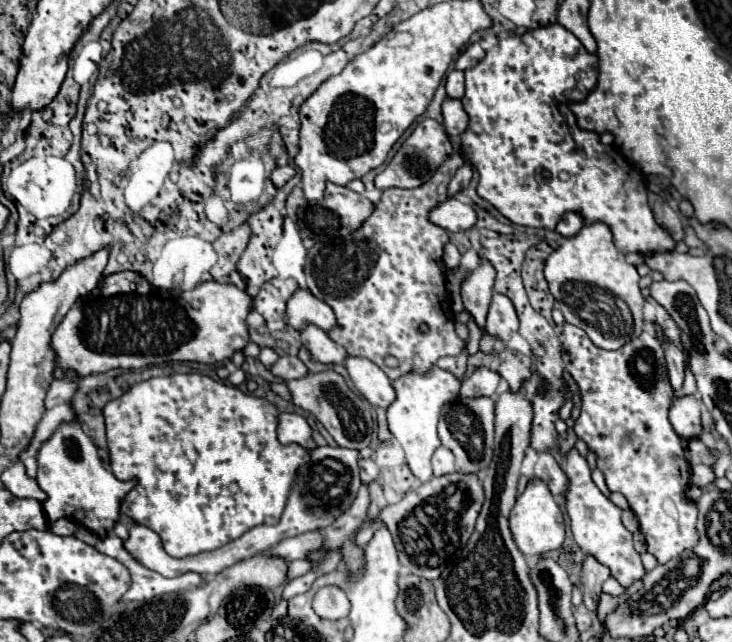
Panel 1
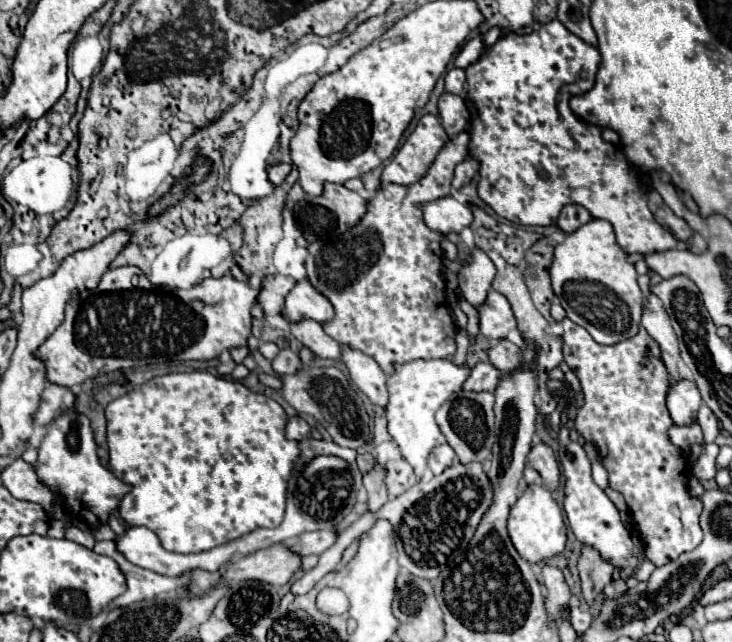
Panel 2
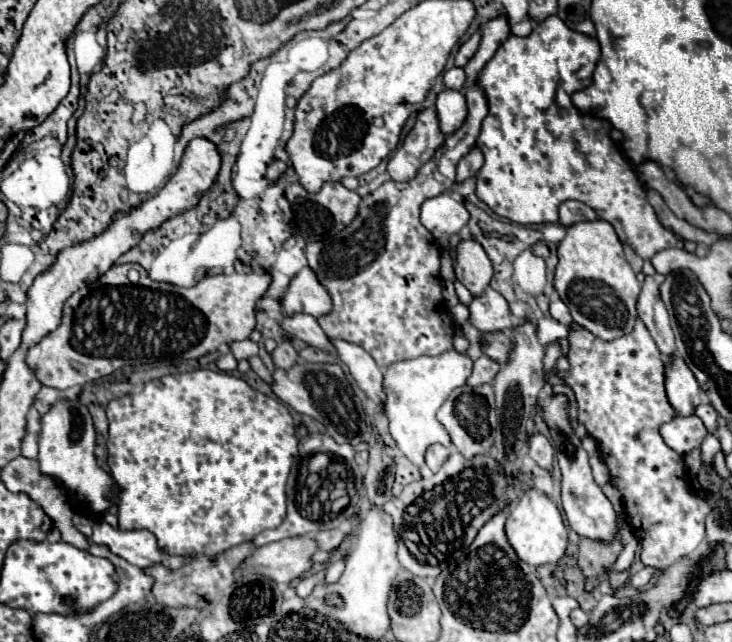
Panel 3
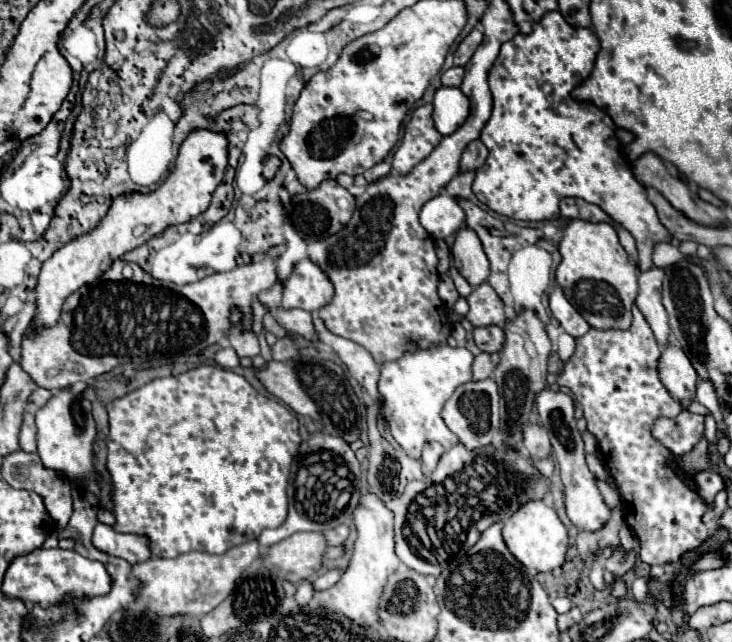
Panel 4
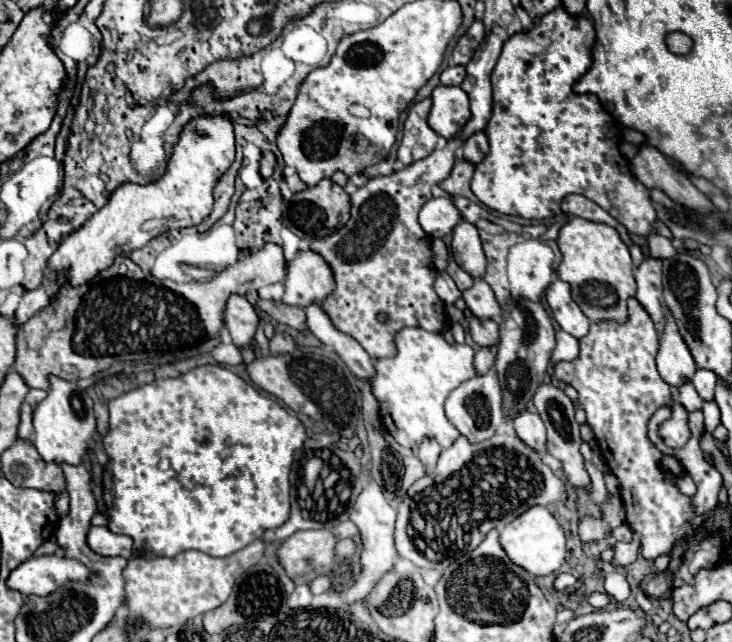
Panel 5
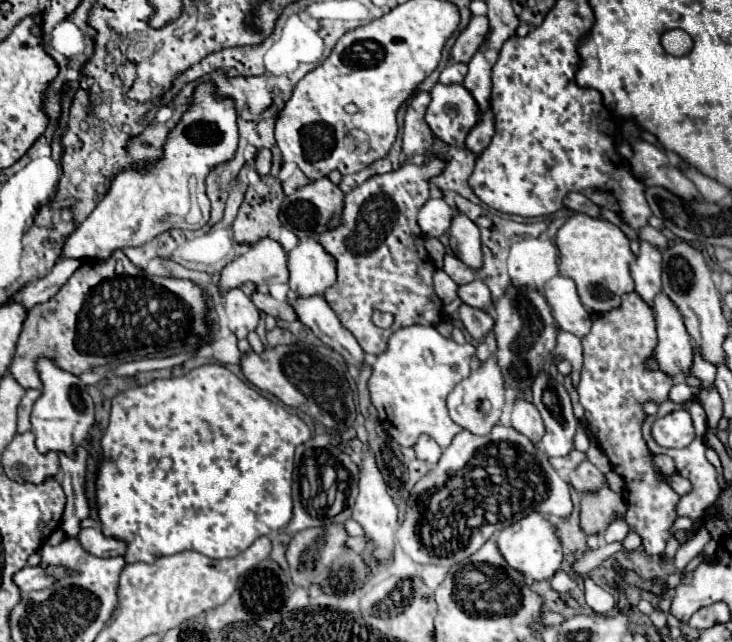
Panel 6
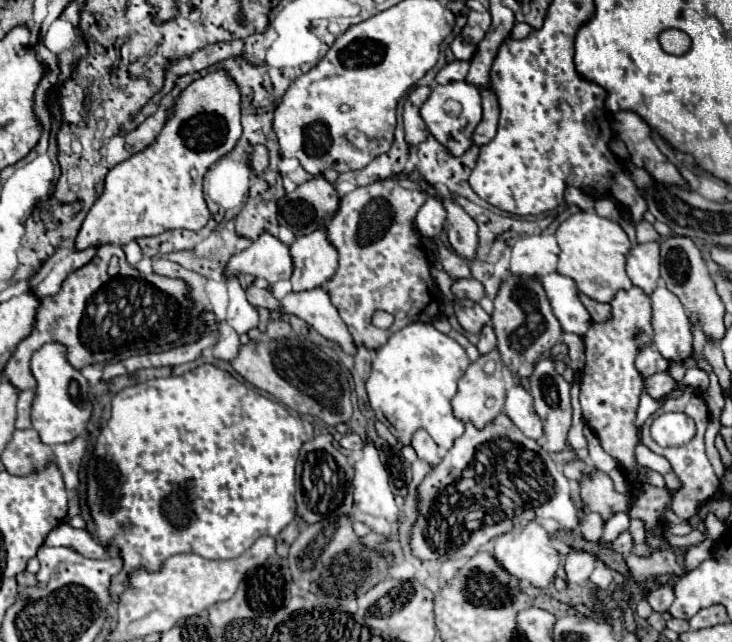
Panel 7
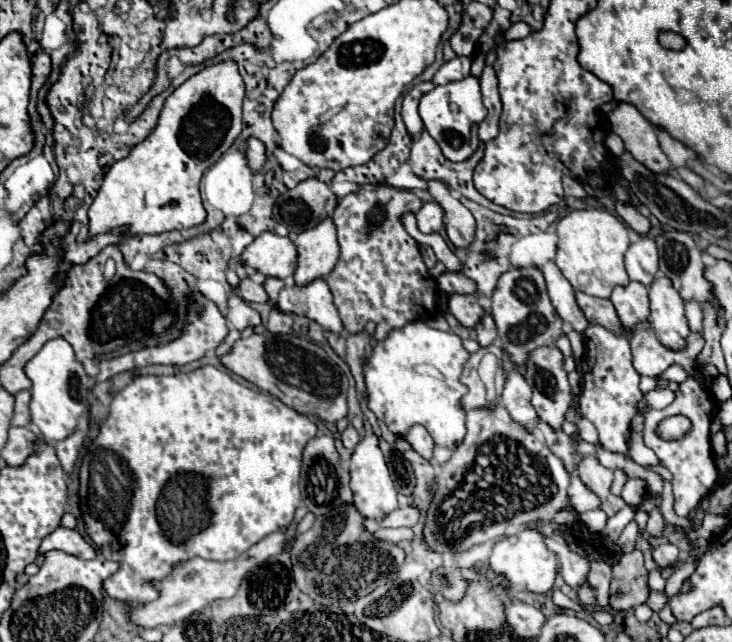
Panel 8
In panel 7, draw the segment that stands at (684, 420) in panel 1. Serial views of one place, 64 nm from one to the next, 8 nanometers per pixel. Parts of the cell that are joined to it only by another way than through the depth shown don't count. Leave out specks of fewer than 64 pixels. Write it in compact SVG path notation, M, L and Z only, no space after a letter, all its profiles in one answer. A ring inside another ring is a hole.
M662 284L650 300L656 350L668 362L688 362L692 358L692 332L684 306Z

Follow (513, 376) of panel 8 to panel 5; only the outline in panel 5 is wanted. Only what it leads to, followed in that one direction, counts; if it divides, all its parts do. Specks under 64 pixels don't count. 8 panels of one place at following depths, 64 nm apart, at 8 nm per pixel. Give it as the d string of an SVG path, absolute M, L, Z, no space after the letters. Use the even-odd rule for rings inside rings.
M524 410L516 420L514 420L516 432L520 436L520 440L532 448L538 454L546 452L546 428L540 420L538 414L532 414L528 410Z

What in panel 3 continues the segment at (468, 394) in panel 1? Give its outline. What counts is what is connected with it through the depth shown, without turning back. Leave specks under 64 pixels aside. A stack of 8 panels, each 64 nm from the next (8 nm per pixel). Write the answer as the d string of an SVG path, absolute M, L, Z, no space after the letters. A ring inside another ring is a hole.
M482 356L474 362L474 370L472 370L472 376L468 378L468 386L474 388L474 386L482 386L482 384L492 384L494 382L494 376L498 374L500 370L500 364L496 364L494 360L488 360L488 356Z

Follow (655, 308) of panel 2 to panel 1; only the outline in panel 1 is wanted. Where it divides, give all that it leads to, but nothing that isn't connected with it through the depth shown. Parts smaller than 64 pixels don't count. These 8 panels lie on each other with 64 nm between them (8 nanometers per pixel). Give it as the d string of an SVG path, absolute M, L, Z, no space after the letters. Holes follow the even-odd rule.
M660 340L666 352L666 364L668 364L668 378L672 384L672 390L680 390L684 382L684 354L668 340Z

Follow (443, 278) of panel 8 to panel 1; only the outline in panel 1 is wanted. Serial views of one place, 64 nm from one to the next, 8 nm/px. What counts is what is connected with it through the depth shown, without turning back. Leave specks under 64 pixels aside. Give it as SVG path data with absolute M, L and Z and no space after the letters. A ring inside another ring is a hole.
M494 294L488 320L486 320L488 334L500 336L500 340L508 342L514 332L518 332L518 314L512 300L504 294Z

